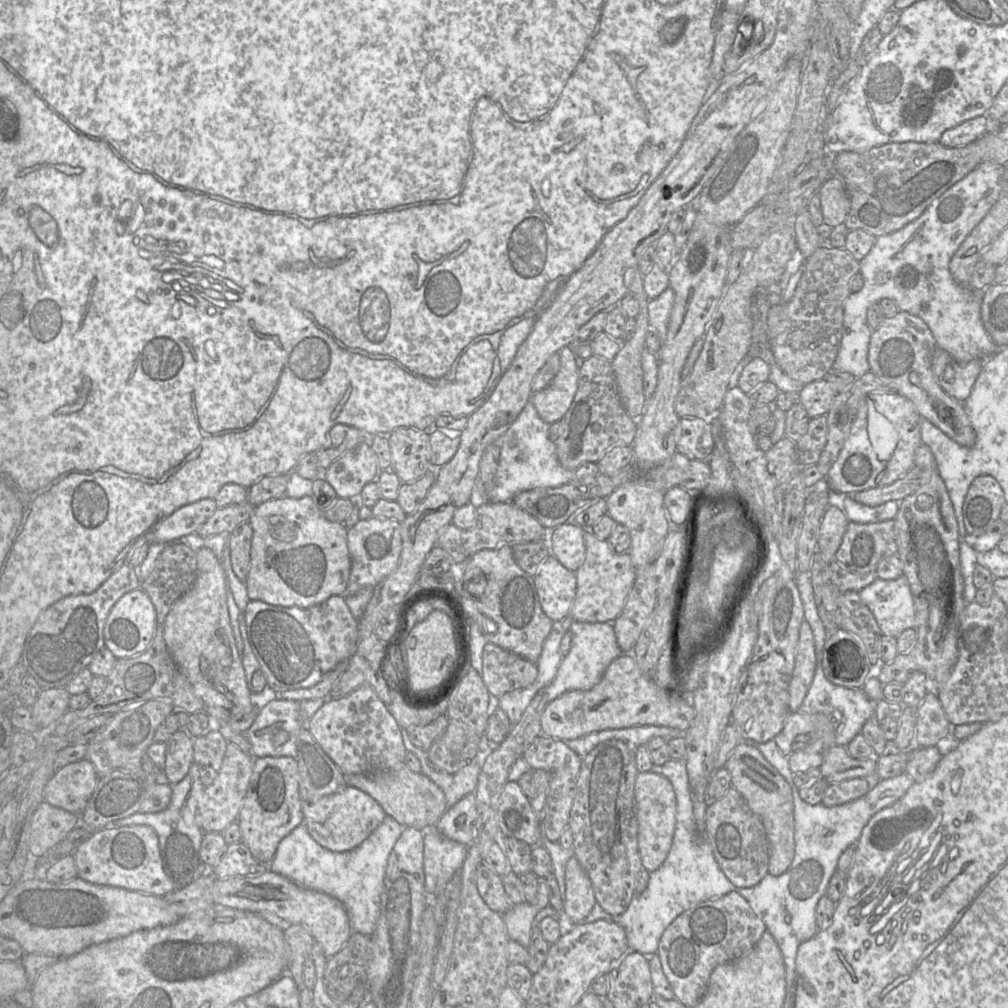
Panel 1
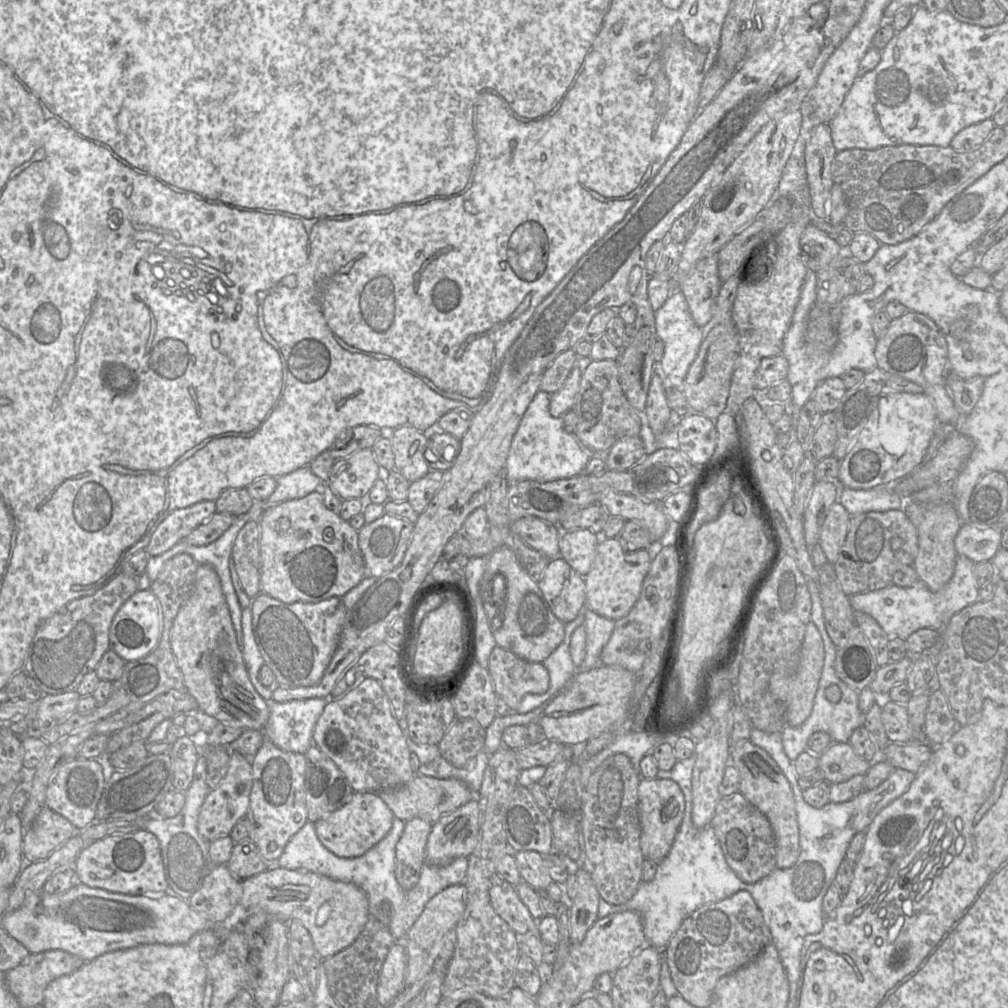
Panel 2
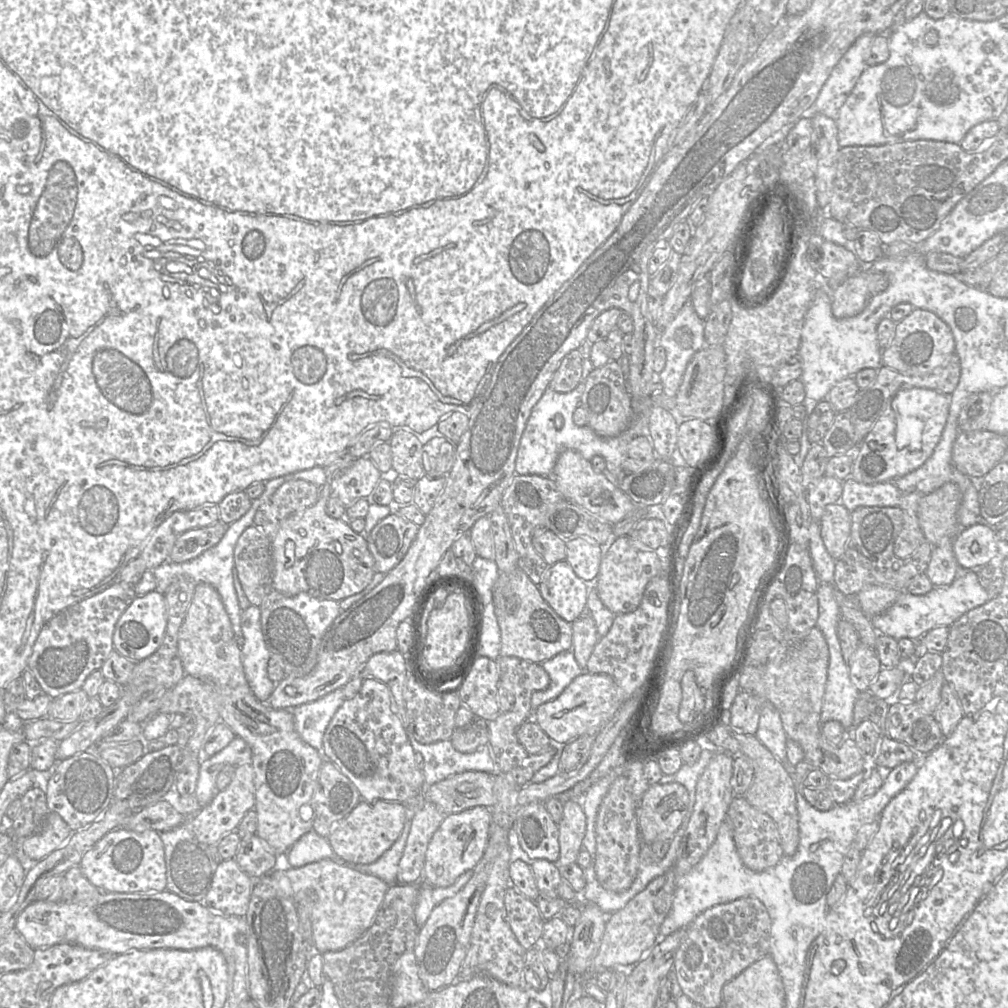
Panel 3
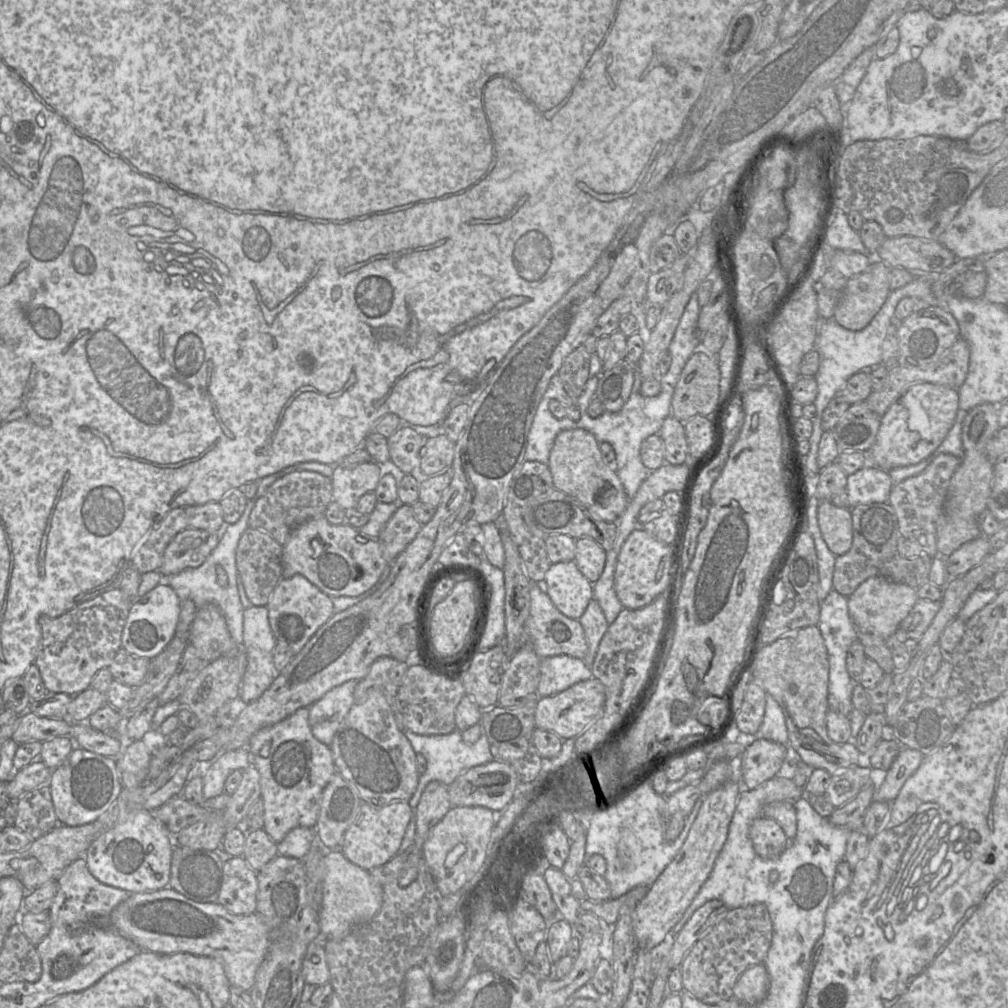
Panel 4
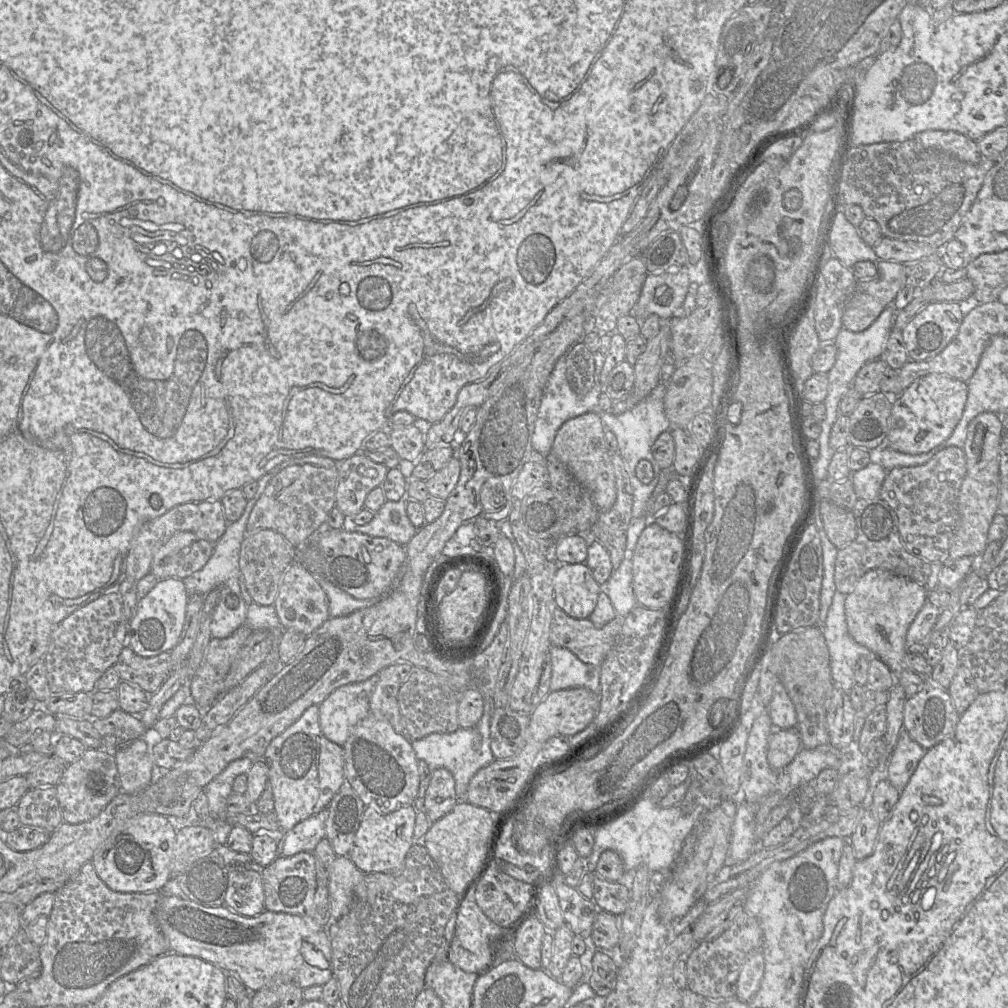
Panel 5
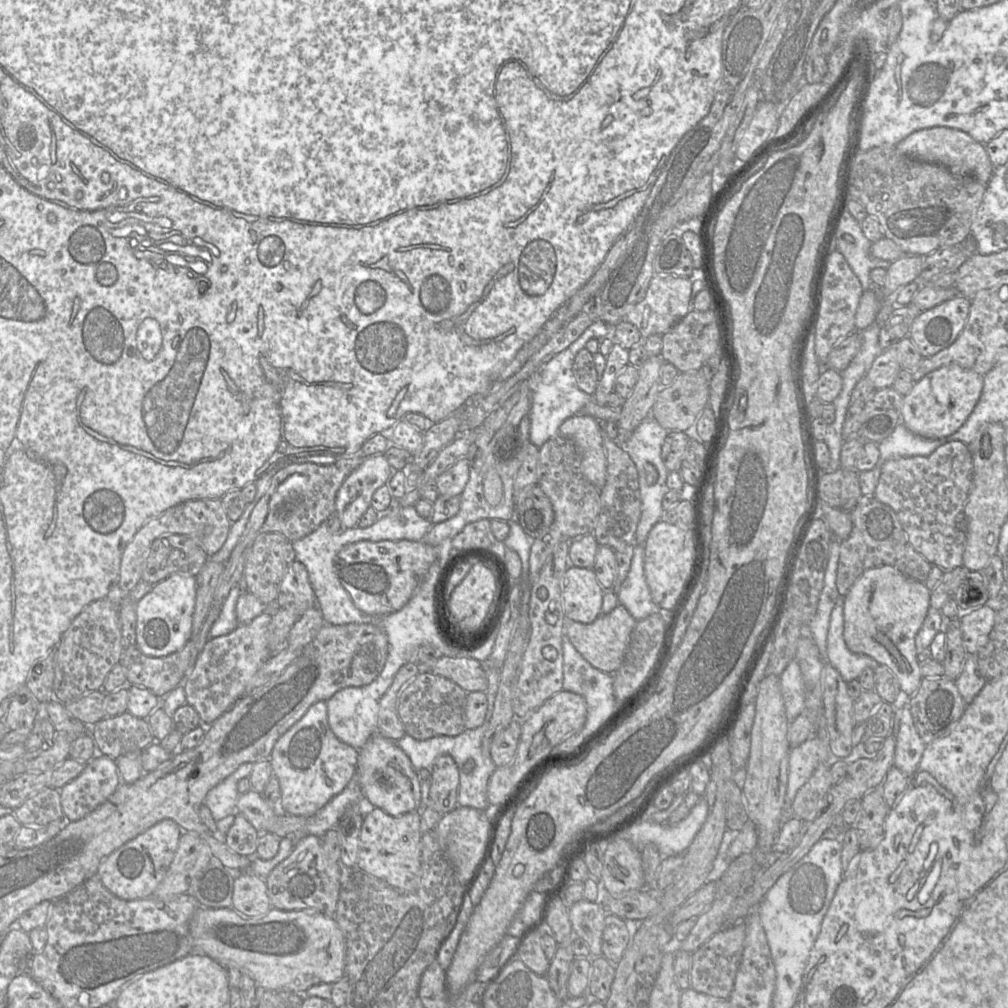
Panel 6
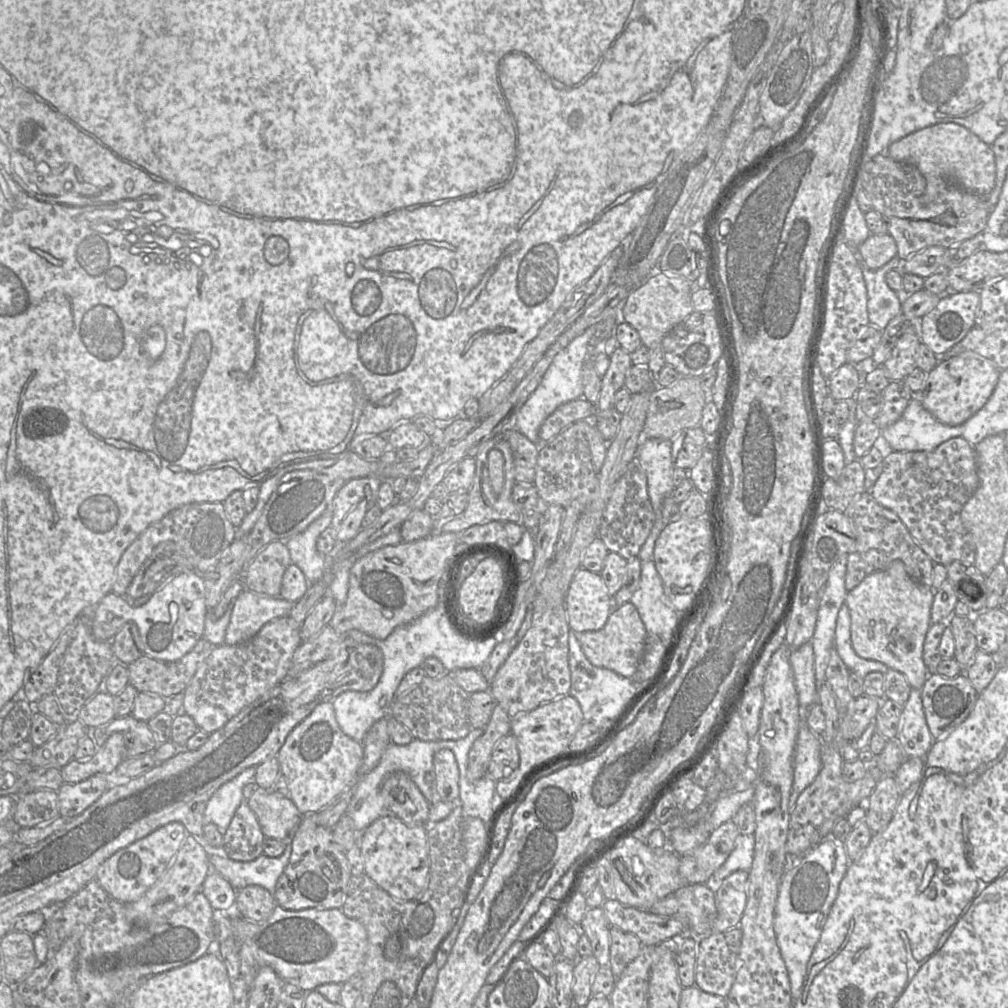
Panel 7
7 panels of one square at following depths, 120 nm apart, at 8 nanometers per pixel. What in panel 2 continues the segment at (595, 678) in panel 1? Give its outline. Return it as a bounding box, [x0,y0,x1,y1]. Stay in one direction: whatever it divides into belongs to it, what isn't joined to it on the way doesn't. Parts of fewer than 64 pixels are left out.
[577,607,615,671]

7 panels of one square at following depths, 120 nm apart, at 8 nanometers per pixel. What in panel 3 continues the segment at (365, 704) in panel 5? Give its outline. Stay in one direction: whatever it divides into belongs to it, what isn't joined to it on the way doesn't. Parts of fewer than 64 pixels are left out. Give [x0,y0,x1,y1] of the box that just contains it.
[286,688,345,752]

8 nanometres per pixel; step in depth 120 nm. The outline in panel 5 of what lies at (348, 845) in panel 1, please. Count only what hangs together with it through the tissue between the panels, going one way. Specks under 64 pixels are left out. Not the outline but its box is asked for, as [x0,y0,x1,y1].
[348,805,416,873]

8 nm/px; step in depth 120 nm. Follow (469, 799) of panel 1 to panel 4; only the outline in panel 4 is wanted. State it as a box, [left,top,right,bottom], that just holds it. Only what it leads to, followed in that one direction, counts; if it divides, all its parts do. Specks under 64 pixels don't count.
[422,806,500,896]

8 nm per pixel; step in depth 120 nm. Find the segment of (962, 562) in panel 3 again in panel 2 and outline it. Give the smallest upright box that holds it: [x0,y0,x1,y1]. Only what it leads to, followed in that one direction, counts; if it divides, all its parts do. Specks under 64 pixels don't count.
[955,523,1002,563]

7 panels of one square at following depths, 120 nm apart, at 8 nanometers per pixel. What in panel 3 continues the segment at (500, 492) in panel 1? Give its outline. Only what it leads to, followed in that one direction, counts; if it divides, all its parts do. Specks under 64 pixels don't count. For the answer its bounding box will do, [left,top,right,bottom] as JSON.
[515,380,648,481]

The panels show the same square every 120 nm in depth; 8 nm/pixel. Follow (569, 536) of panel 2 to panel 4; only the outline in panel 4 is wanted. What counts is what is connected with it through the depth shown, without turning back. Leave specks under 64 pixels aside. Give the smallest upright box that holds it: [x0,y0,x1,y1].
[574,537,606,584]

